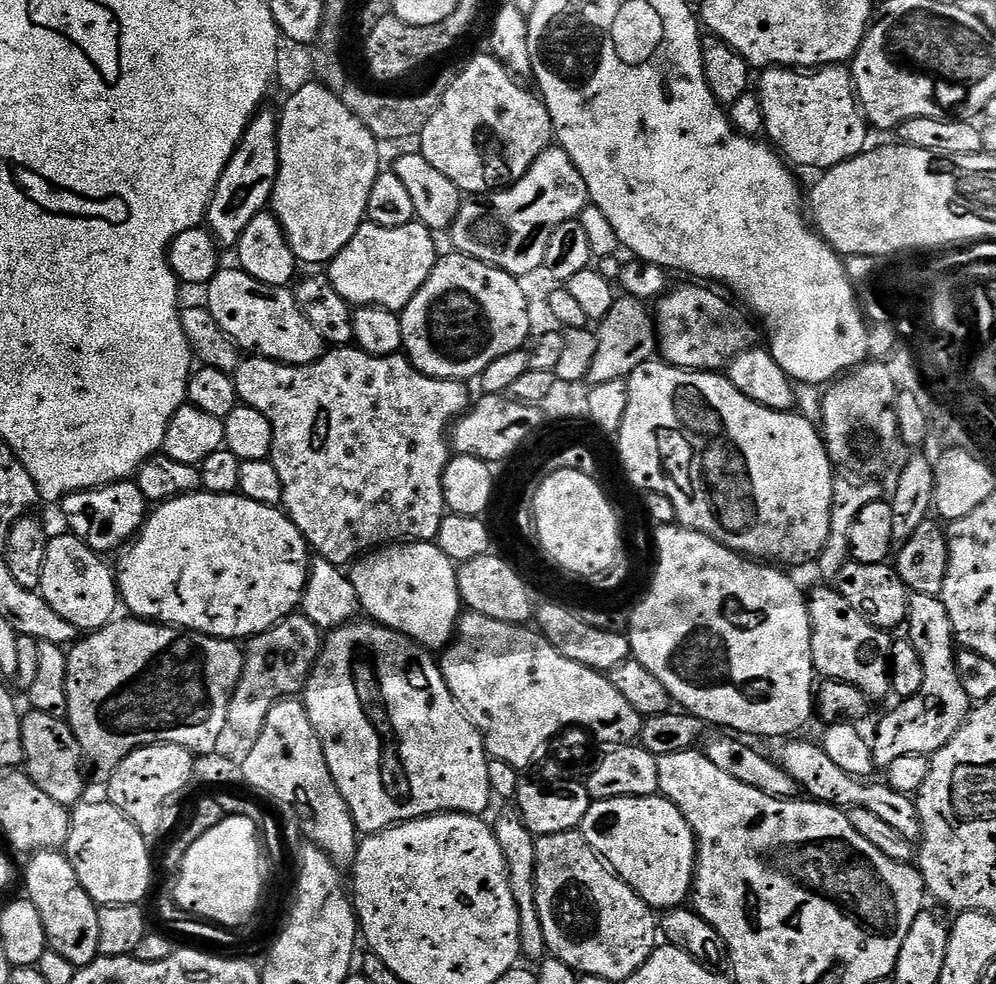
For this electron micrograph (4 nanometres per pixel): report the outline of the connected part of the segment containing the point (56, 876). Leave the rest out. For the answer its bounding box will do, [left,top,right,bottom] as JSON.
[24,850,100,968]

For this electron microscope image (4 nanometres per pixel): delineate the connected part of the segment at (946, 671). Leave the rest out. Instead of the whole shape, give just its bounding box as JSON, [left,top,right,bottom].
[870,594,970,770]

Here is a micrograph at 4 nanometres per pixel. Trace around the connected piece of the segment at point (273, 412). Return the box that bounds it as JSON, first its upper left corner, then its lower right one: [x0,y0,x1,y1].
[234,346,470,566]

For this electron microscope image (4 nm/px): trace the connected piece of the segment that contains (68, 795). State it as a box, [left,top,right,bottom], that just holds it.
[21,710,86,806]

